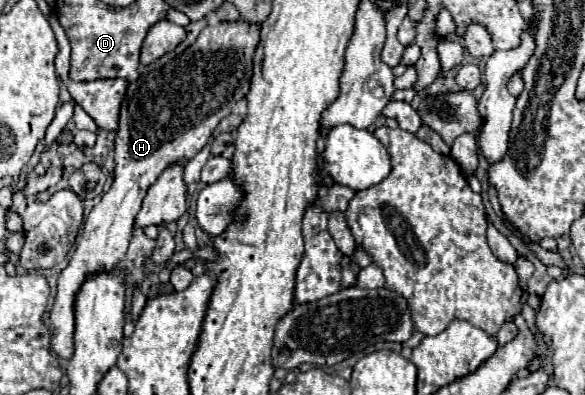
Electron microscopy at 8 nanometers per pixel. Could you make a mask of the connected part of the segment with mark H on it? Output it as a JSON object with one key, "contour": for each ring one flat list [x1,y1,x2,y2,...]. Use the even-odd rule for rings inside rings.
{"contour":[[244,21,218,23,214,27,208,25,182,55,174,57,160,69,152,69,152,71,140,75,138,81,128,85,128,91,126,91,126,97,124,97,122,109,120,109,120,127,116,131,114,183,112,183,110,191,102,195,102,201,90,211,90,215,84,223,82,235,78,239,76,253,70,259,68,267,58,277,58,295,56,295,54,307,50,311,50,331,52,331,50,345,58,357,70,359,74,355,74,343,72,343,74,309,72,307,74,307,76,291,80,289,82,281,88,275,98,273,98,271,110,271,118,261,124,259,128,243,132,239,134,219,136,219,136,213,140,211,146,191,156,183,156,179,162,175,162,171,170,163,174,163,174,161,186,163,188,159,192,159,208,143,216,125,232,113,234,103,240,101,242,97,246,97,246,93,250,89,250,81,252,81,252,59,254,59,254,51,258,45,258,35,260,35,260,27,248,25]]}

